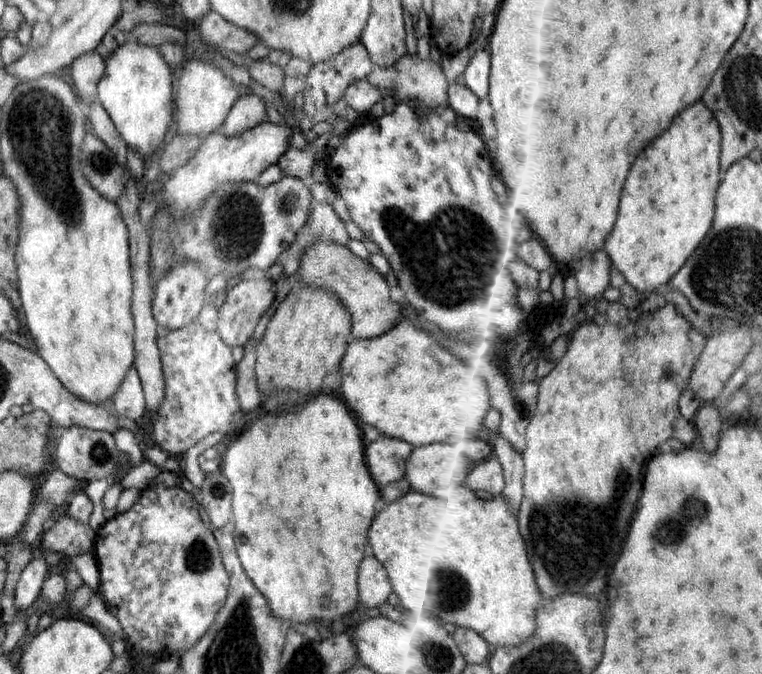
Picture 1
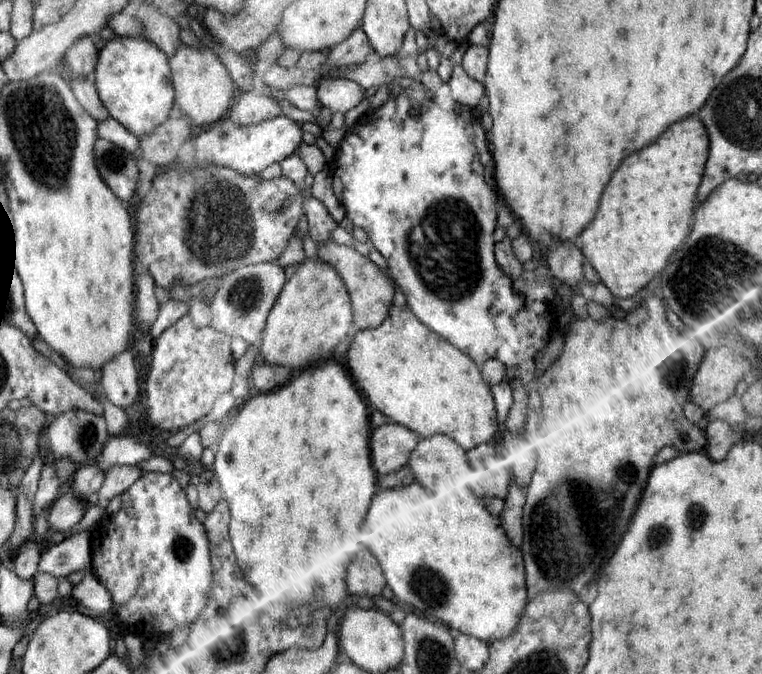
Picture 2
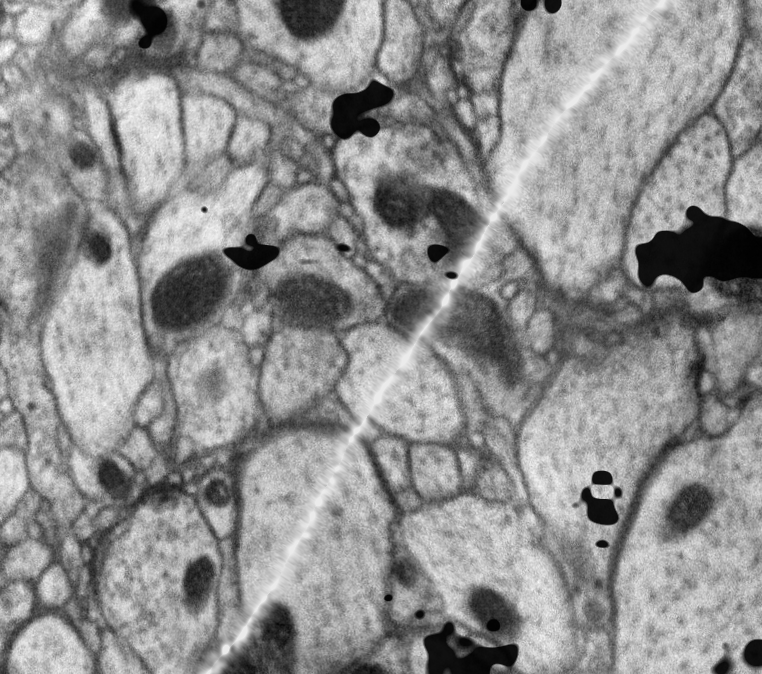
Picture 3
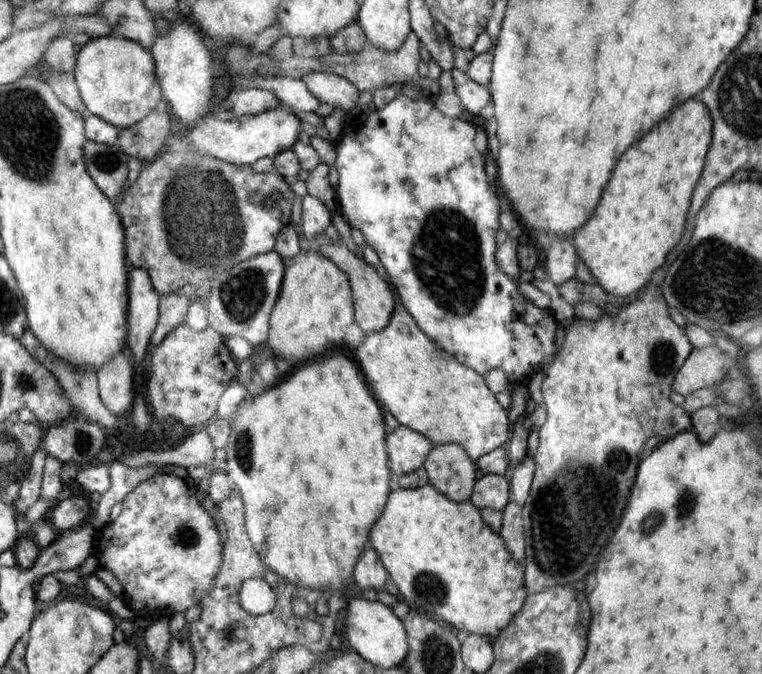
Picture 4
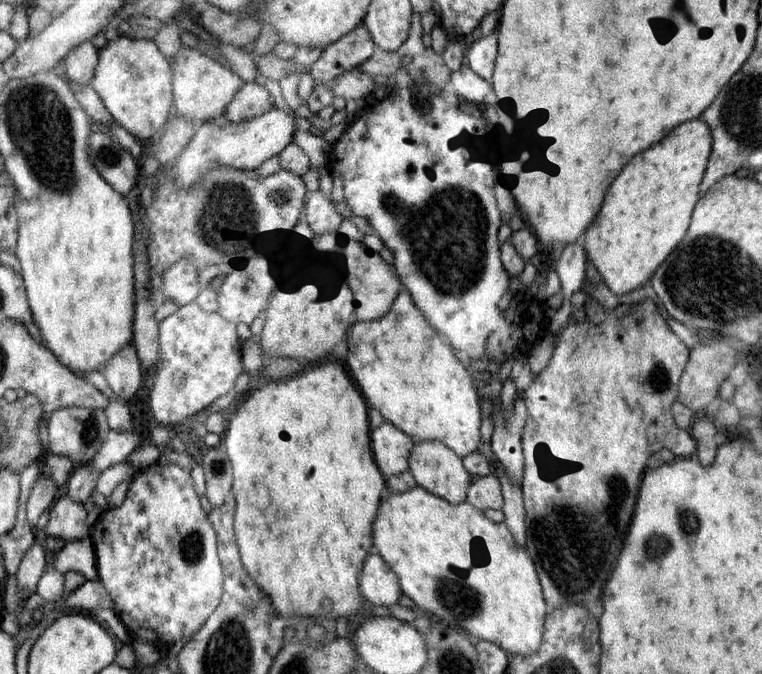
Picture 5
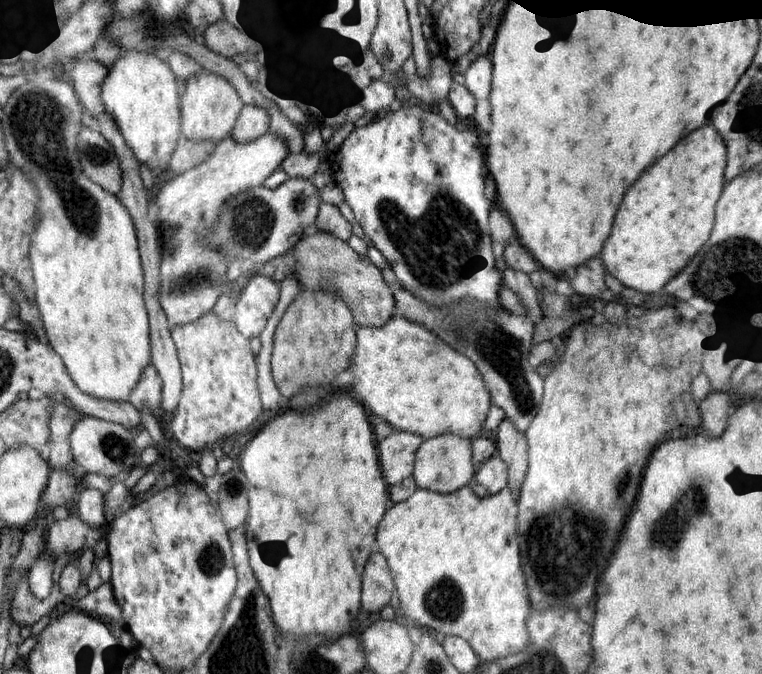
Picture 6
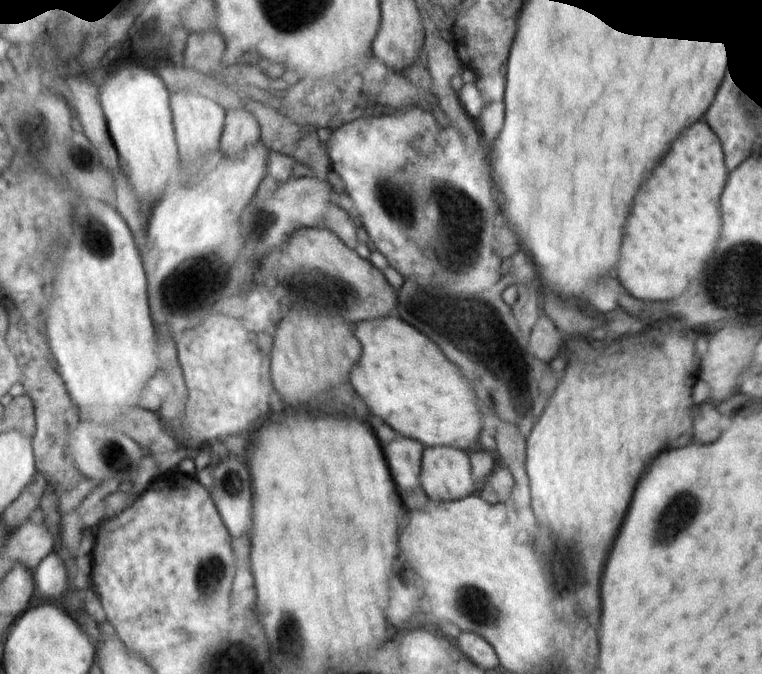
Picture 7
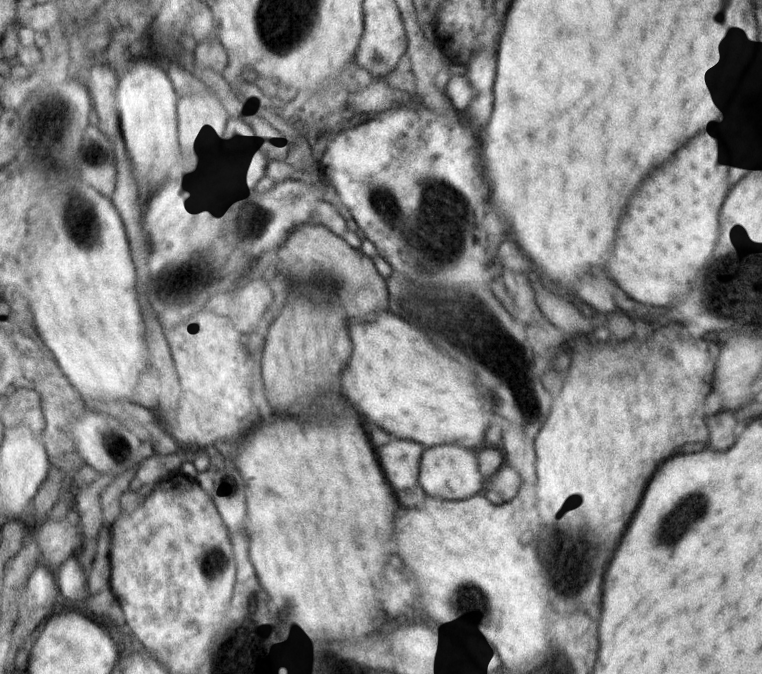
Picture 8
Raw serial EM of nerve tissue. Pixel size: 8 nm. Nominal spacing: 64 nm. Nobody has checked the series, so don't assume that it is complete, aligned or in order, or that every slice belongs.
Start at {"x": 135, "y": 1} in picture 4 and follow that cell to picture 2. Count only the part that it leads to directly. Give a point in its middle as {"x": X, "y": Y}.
{"x": 165, "y": 32}

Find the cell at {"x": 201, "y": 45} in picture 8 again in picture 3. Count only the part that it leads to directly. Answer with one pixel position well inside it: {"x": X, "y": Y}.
{"x": 219, "y": 54}

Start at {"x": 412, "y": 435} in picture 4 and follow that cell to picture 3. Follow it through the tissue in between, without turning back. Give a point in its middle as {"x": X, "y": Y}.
{"x": 392, "y": 454}

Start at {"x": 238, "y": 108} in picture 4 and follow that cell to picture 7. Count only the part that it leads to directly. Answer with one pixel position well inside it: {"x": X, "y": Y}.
{"x": 242, "y": 133}

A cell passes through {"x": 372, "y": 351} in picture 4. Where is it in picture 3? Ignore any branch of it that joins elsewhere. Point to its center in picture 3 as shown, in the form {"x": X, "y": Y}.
{"x": 406, "y": 392}

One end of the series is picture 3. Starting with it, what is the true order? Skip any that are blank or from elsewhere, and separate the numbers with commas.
3, 7, 8, 6, 1, 5, 2, 4

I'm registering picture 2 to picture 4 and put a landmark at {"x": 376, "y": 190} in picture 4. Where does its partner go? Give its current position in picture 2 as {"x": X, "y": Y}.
{"x": 380, "y": 187}

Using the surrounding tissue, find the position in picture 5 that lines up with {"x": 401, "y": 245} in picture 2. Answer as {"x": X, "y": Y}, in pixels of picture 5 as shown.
{"x": 408, "y": 236}

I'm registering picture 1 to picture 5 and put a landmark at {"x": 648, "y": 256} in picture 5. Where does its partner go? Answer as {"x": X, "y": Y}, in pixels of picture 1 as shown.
{"x": 671, "y": 249}

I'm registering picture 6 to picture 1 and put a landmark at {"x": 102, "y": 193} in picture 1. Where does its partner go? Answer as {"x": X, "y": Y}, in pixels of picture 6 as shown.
{"x": 107, "y": 188}

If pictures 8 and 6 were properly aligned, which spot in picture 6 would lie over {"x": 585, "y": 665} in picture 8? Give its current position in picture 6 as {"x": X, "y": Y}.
{"x": 577, "y": 669}

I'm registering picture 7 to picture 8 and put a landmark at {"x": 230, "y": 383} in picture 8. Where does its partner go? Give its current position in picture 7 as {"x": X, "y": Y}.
{"x": 238, "y": 376}

